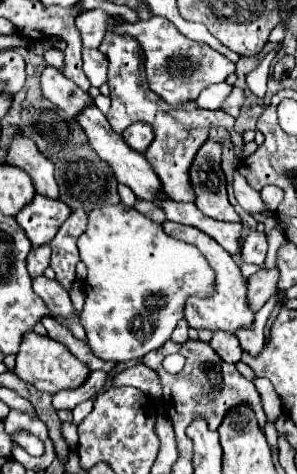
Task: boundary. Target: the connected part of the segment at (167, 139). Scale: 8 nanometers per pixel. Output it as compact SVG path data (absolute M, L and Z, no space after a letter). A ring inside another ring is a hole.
M116 17L110 19L110 27L104 35L104 41L100 45L100 51L106 53L110 67L108 67L108 85L110 85L110 97L112 97L112 107L106 113L106 119L110 127L116 133L122 133L128 125L136 121L144 121L154 127L154 141L146 149L146 159L152 163L154 171L158 173L164 191L174 199L174 201L184 201L184 203L194 203L196 193L192 193L192 185L188 181L188 165L192 165L192 157L196 155L196 149L208 139L208 131L212 127L224 125L228 131L234 131L234 119L224 113L224 111L206 111L198 109L196 103L186 103L178 107L166 105L156 93L150 91L148 85L144 85L144 69L142 65L142 49L136 43L136 39L128 35L116 35L112 27L116 25ZM138 71L138 77L136 77Z

